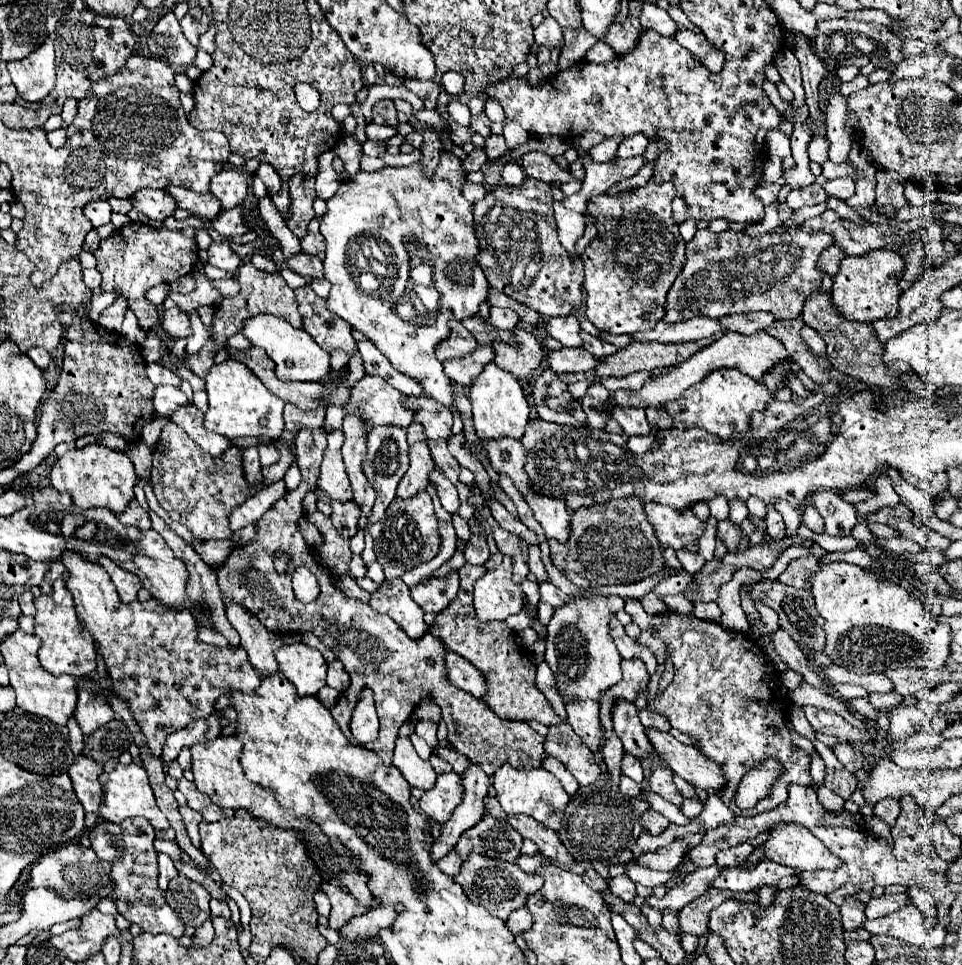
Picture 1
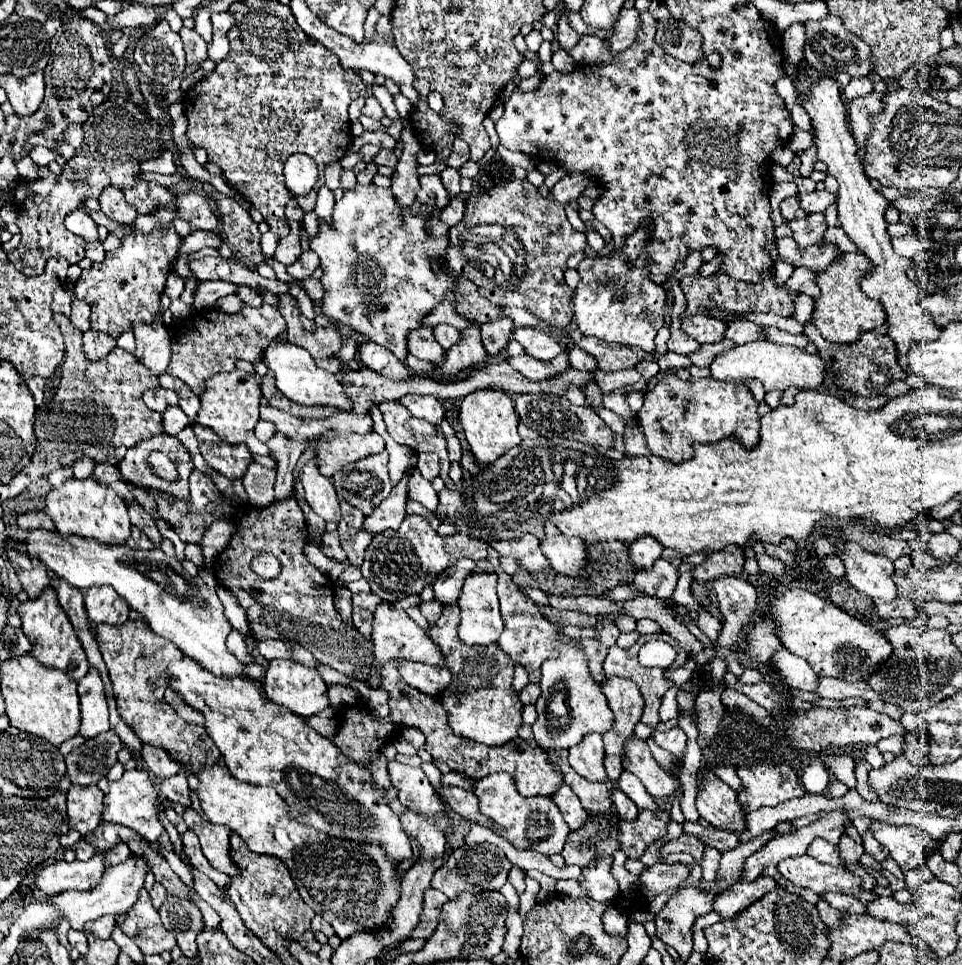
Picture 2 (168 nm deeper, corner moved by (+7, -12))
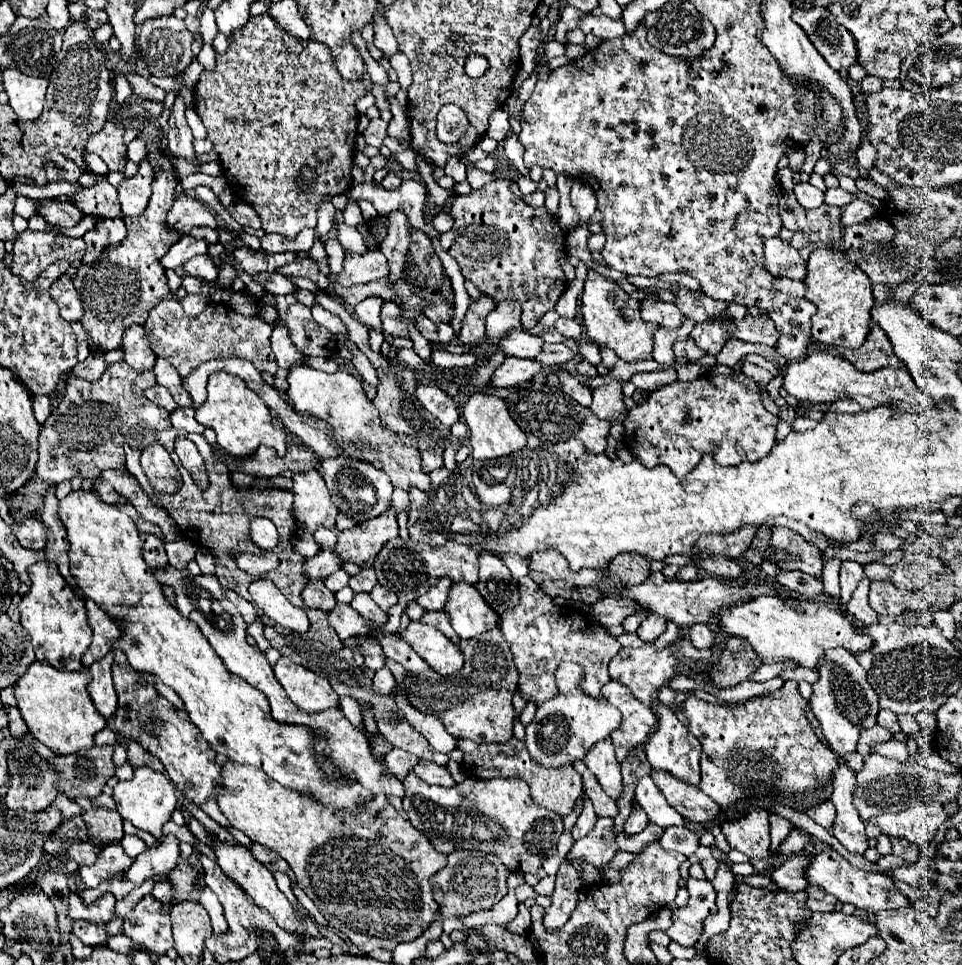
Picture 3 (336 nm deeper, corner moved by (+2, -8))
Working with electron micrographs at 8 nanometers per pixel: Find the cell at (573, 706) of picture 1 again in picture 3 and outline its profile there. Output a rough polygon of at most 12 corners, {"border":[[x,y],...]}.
{"border":[[610,739],[598,741],[584,757],[600,787],[618,799],[620,765]]}

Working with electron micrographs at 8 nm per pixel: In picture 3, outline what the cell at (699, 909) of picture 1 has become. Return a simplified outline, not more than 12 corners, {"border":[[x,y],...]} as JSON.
{"border":[[806,855],[772,869],[780,891],[804,891]]}

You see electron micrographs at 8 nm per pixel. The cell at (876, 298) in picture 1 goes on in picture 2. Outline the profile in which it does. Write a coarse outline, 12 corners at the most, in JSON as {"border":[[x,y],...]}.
{"border":[[841,253],[815,277],[813,325],[831,343],[853,343],[885,325],[861,295],[869,259]]}

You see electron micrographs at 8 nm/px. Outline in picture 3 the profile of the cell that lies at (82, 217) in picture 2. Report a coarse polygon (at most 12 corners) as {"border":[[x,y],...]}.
{"border":[[42,201],[38,213],[52,225],[76,227],[84,217],[78,207]]}

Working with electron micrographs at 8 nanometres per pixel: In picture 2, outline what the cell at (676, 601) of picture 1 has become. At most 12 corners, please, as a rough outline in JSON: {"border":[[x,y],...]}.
{"border":[[557,643],[531,725],[545,751],[607,733],[613,711],[585,651]]}

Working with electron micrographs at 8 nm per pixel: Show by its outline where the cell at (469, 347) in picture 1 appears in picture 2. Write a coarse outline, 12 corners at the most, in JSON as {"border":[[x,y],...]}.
{"border":[[419,325],[407,335],[411,355],[431,363],[445,357],[433,329]]}

